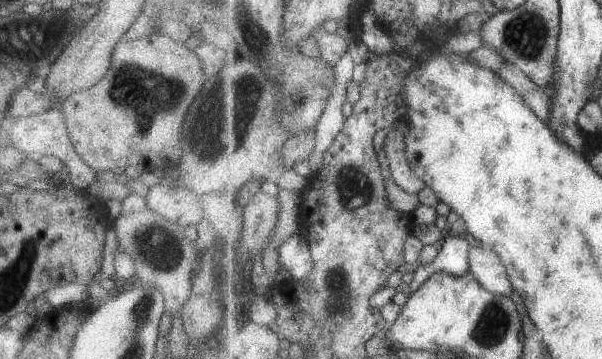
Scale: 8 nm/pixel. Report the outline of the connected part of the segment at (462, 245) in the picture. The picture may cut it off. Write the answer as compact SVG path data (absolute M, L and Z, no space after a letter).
M448 232L440 253L435 260L421 264L415 272L411 290L420 290L434 275L438 273L464 276L471 273L471 247L468 239L456 233Z

